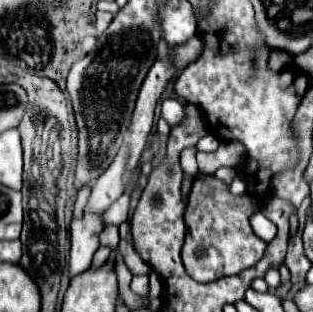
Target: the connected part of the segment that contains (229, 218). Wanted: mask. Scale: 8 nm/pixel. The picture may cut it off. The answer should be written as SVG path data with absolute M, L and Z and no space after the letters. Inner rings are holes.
M197 174L193 180L191 194L185 206L185 244L181 250L181 260L187 274L195 282L213 282L225 276L239 274L245 268L255 266L265 252L265 242L259 240L251 226L249 218L261 208L261 200L253 194L235 196L229 192L229 186L211 174ZM249 212L249 214L247 214Z

